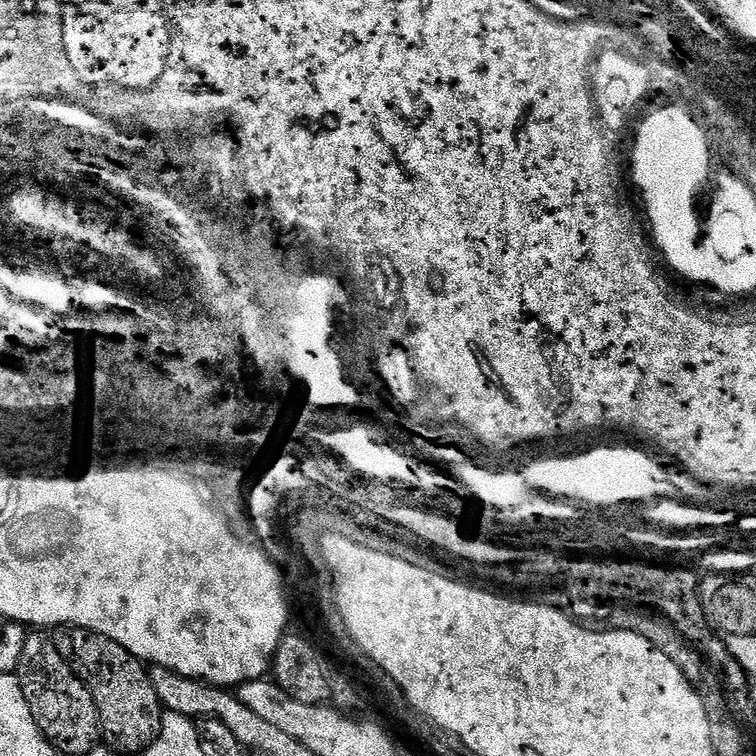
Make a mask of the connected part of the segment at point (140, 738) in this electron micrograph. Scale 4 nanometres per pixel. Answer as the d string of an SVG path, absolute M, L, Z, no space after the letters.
M65 627L59 635L55 641L62 658L66 658L92 692L100 715L103 743L116 754L143 753L158 738L166 711L160 705L158 694L154 694L152 678L144 661L131 656L126 649L118 646L118 642L85 628Z

